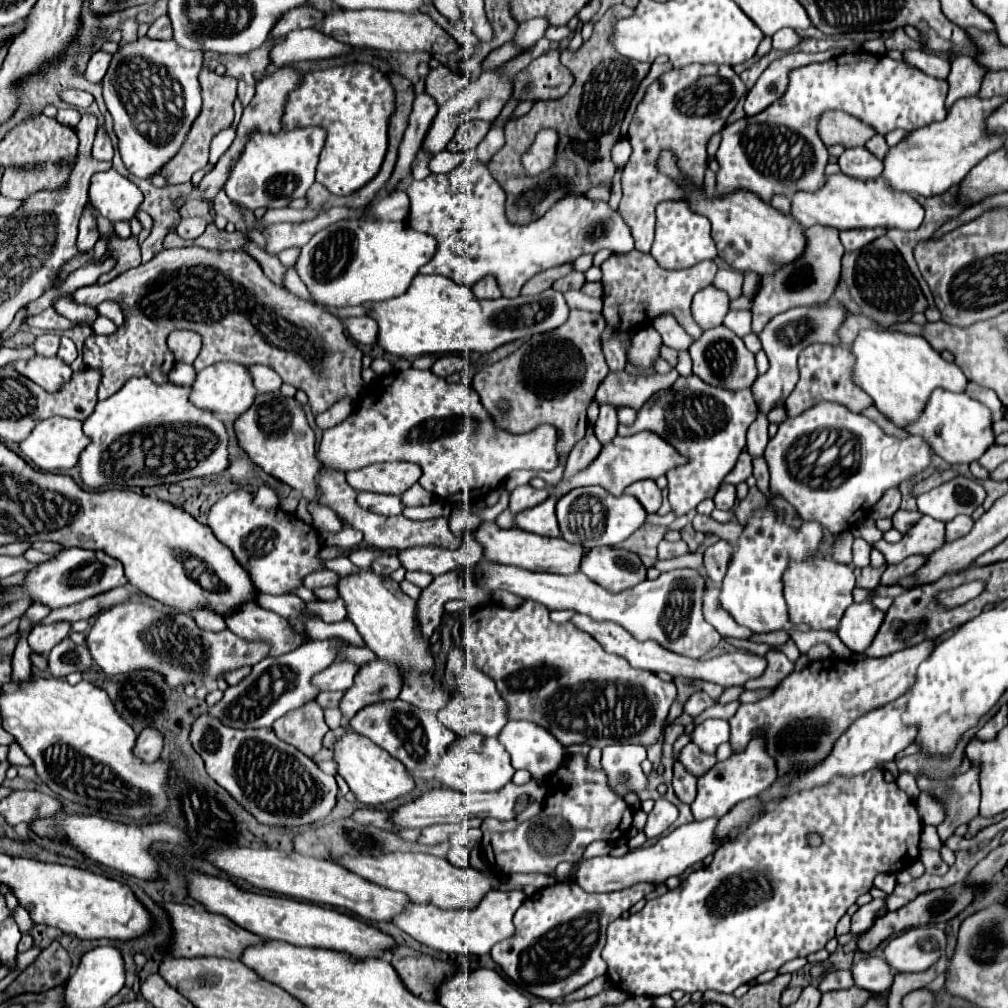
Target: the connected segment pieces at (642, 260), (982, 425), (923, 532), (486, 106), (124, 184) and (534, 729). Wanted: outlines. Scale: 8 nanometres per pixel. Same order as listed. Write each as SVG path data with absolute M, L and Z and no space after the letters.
M638 250L626 252L626 254L612 254L604 264L602 264L602 284L604 284L604 316L606 322L618 330L632 332L632 326L638 324L638 318L648 316L648 320L654 320L660 314L674 314L680 322L680 326L692 336L698 338L702 334L700 326L692 320L690 314L690 302L698 290L702 290L712 284L716 276L716 264L710 262L700 262L692 268L684 270L666 270L658 266L652 254L642 254Z
M942 388L930 394L926 408L918 416L918 420L908 424L904 430L908 434L918 434L926 438L934 448L934 454L944 458L948 464L970 464L978 460L994 444L990 410L966 394L958 394Z
M924 516L922 520L918 520L910 532L906 532L902 536L900 542L890 544L886 540L880 540L874 544L874 548L878 548L888 564L898 564L904 558L912 556L912 554L930 554L936 548L942 546L944 542L944 522L938 522L930 516Z
M494 70L494 72L484 72L478 78L470 78L470 82L466 84L466 88L452 100L448 100L444 106L440 106L428 134L424 140L424 148L430 150L432 154L444 150L450 142L450 138L454 138L454 132L458 130L458 126L466 120L486 120L492 122L498 118L500 110L504 108L504 104L508 102L510 94L512 94L512 76L506 76L504 70Z
M114 168L92 176L88 196L92 206L110 222L132 220L144 202L140 188L120 176Z
M510 720L498 736L512 756L512 766L528 770L534 778L548 778L564 758L564 746L544 728L530 720Z

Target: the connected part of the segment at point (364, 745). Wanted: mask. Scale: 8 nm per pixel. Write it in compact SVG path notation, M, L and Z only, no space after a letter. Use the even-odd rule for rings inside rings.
M348 730L332 748L336 752L334 760L338 762L340 776L344 776L350 790L356 794L356 800L360 800L362 804L370 804L370 806L388 804L388 802L394 802L396 798L402 798L414 792L416 782L412 774L406 770L406 766L402 766L402 762L392 758L386 750L378 748L368 738Z

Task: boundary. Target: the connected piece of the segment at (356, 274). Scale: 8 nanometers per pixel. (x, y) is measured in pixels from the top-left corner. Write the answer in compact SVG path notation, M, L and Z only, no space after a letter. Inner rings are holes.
M407 219L402 220L340 220L318 234L302 246L302 254L296 262L296 270L304 284L308 286L312 298L318 304L326 306L360 306L364 302L382 302L388 298L396 298L404 294L412 282L412 278L418 274L418 270L434 258L436 242L434 236L422 234L414 228L410 228Z

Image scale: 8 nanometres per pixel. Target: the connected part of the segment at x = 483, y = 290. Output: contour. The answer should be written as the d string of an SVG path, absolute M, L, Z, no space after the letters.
M486 276L480 282L476 282L472 290L478 298L500 298L502 296L502 290L498 288L498 284L492 276Z

